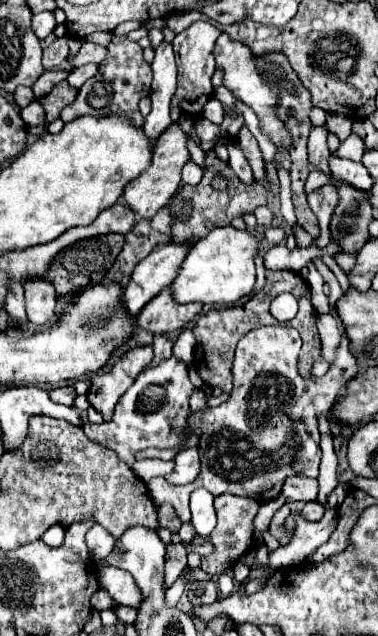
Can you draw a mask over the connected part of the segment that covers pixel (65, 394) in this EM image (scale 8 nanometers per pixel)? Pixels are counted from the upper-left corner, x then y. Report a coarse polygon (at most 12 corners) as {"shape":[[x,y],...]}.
{"shape":[[71,385],[49,391],[57,403],[73,407],[77,393]]}

